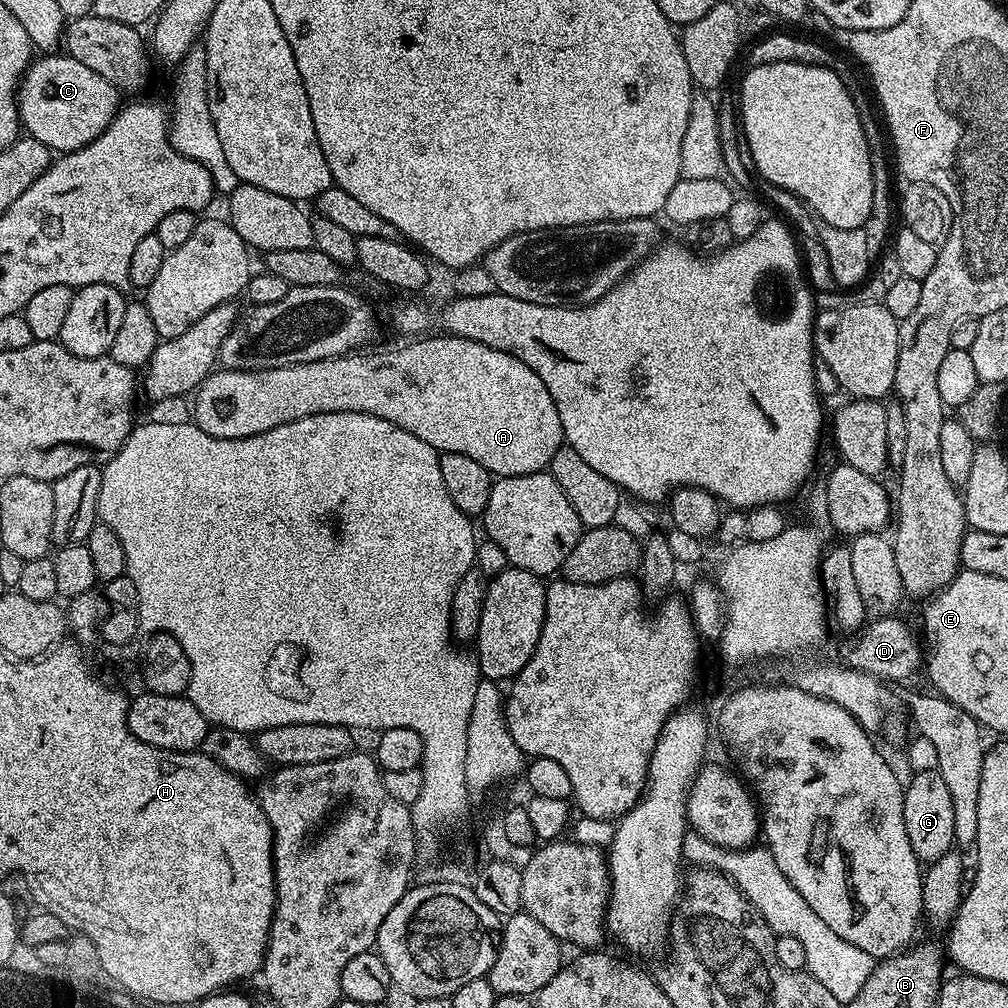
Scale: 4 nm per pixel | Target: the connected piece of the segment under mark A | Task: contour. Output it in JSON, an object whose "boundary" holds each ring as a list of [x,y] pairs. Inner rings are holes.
{"boundary":[[[428,334],[405,344],[408,344],[405,348],[392,348],[389,352],[345,354],[309,364],[261,368],[258,372],[233,368],[214,370],[194,393],[194,423],[214,438],[233,440],[262,434],[274,430],[274,426],[314,414],[365,412],[386,418],[386,422],[394,422],[394,426],[414,434],[414,438],[426,442],[439,453],[466,454],[466,458],[482,462],[482,466],[486,466],[496,478],[534,474],[547,469],[550,458],[554,458],[560,445],[565,443],[562,418],[558,418],[558,406],[554,406],[546,382],[542,382],[526,362],[514,358],[509,352],[494,350],[482,342],[461,336]]]}

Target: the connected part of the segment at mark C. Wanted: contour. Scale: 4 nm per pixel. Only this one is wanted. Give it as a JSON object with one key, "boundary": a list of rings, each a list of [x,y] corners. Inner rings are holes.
{"boundary":[[[44,54],[29,64],[28,71],[20,82],[18,103],[23,131],[45,144],[53,153],[63,154],[94,142],[94,138],[104,133],[106,126],[110,126],[122,107],[122,96],[116,87],[102,78],[102,74],[94,74],[94,70],[90,70],[90,66],[82,66],[78,58],[67,54],[56,55],[60,54]]]}

